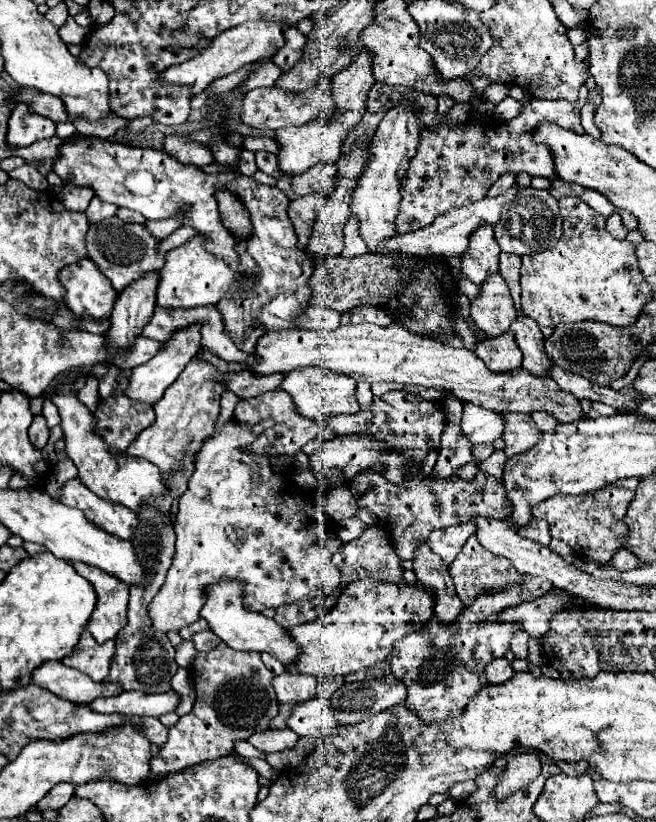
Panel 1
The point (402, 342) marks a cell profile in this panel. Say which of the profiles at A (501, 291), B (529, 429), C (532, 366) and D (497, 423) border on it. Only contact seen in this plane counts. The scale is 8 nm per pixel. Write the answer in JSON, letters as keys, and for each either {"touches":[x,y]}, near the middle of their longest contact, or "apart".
{"A":"apart","B":{"touches":[516,411]},"C":{"touches":[532,373]},"D":{"touches":[483,407]}}

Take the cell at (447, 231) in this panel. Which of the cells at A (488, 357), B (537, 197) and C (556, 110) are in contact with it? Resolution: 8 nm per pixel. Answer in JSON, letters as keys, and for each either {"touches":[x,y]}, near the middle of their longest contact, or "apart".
{"A":"apart","B":{"touches":[505,204]},"C":{"touches":[441,215]}}

